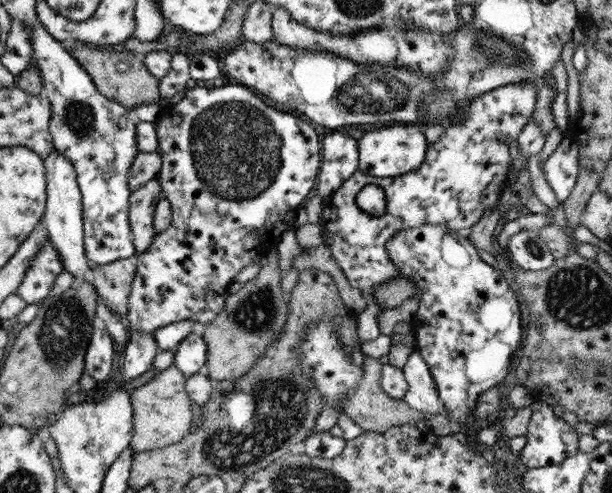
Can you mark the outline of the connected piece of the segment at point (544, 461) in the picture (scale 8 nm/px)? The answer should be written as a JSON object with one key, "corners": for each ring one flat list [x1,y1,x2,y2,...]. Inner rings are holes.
{"corners":[[536,401,533,405,532,416,527,428,526,446,521,450,521,462,525,468,535,469,545,466,557,466,579,452,579,434,577,429,567,424,560,416,553,413,552,406]]}

